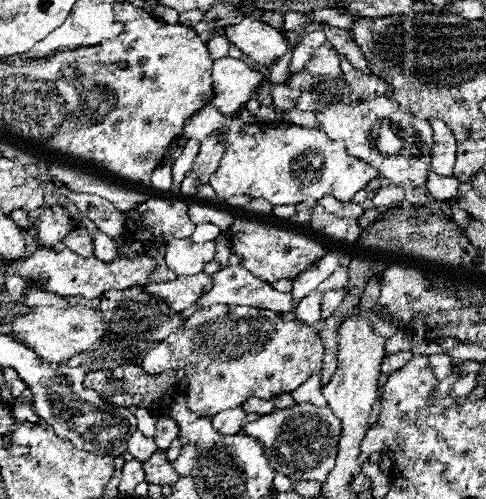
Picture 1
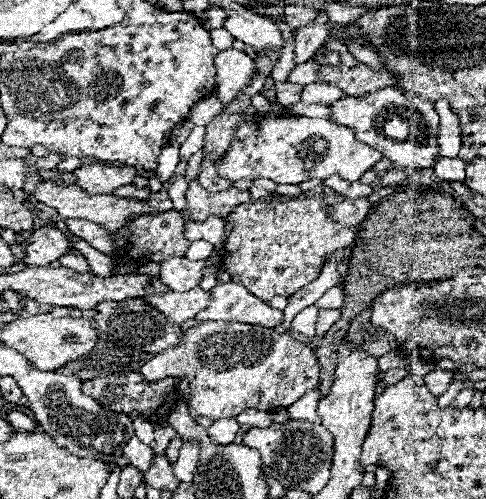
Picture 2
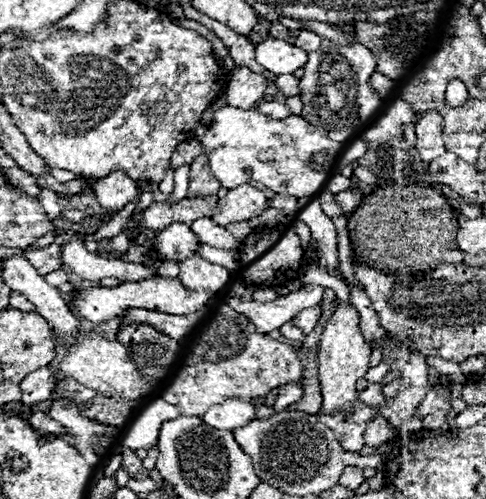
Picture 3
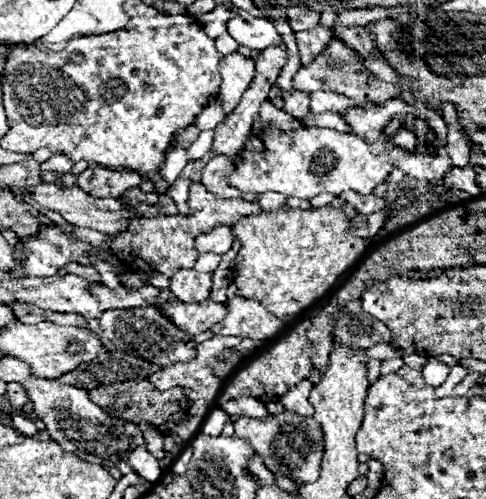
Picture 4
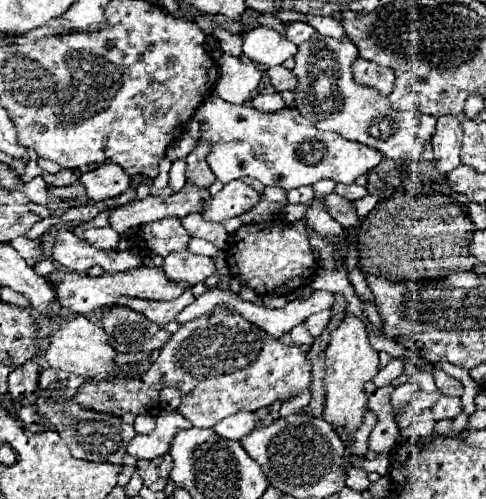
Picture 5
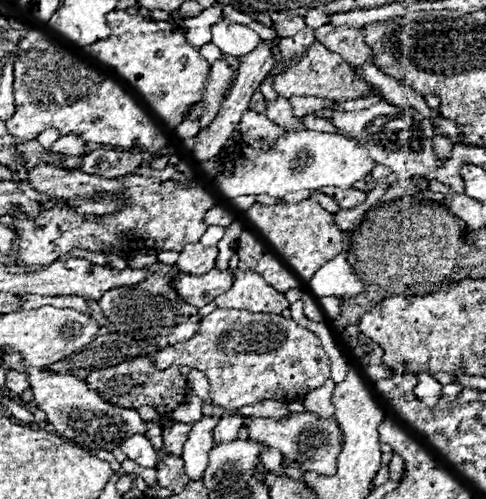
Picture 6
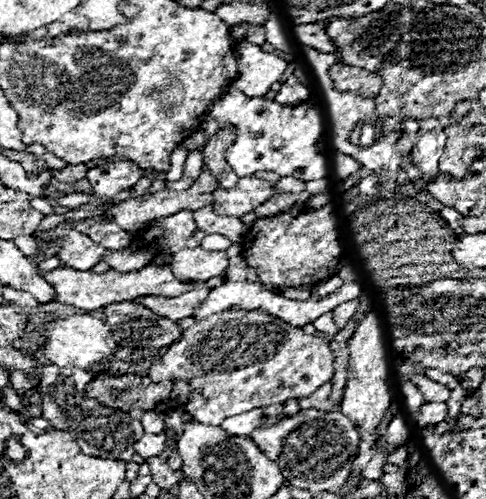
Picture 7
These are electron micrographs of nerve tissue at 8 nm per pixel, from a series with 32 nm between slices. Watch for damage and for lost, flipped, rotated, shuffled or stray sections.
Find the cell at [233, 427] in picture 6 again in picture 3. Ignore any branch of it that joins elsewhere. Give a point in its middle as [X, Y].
[231, 414]

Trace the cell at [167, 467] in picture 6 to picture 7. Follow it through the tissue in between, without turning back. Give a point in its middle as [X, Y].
[164, 477]

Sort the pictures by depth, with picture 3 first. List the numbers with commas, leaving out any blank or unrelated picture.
3, 5, 7, 1, 2, 4, 6

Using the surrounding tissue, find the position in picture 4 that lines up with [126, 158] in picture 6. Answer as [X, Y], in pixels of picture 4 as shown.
[116, 177]

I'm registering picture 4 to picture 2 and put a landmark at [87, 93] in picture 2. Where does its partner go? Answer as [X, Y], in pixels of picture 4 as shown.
[91, 98]

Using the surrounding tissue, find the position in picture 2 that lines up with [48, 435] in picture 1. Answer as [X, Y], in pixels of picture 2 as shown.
[45, 443]

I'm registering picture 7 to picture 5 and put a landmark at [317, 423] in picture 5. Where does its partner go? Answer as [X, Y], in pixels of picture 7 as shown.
[336, 416]

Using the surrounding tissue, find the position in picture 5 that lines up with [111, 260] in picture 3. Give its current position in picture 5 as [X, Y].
[99, 251]

